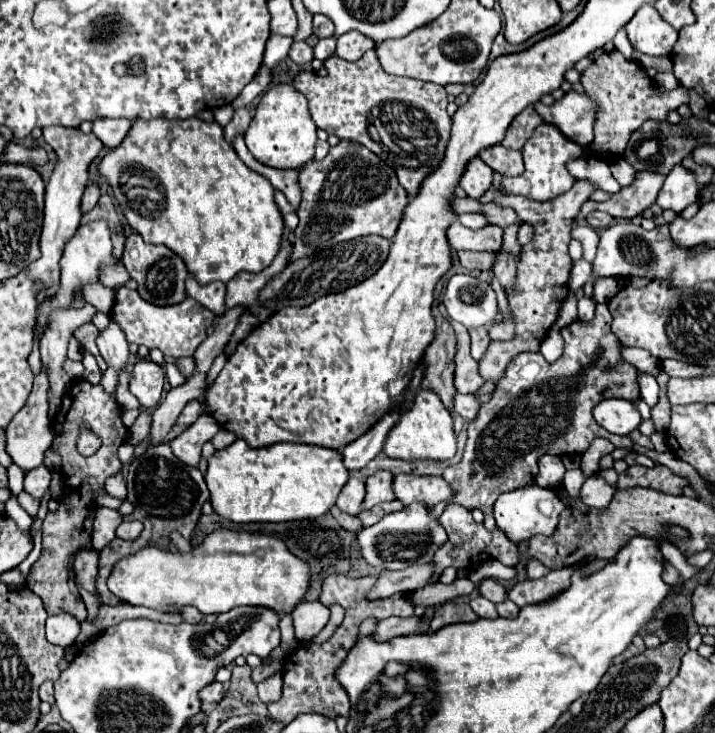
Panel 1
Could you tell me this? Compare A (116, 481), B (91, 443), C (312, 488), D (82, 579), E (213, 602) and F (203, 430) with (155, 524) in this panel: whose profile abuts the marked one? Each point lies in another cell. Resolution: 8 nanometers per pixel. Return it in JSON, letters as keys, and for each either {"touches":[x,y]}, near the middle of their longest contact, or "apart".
{"A":{"touches":[125,485]},"B":"apart","C":{"touches":[206,487]},"D":{"touches":[97,572]},"E":{"touches":[118,562]},"F":{"touches":[178,457]}}

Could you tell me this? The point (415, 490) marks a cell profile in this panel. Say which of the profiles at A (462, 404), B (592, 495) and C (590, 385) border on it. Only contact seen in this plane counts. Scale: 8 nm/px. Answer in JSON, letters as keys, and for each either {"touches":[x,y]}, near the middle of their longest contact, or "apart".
{"A":"apart","B":"apart","C":{"touches":[450,487]}}

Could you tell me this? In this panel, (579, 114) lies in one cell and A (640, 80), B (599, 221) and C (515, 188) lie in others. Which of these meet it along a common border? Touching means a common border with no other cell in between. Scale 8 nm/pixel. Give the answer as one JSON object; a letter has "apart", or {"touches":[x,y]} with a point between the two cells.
{"A":{"touches":[594,118]},"B":"apart","C":{"touches":[564,134]}}

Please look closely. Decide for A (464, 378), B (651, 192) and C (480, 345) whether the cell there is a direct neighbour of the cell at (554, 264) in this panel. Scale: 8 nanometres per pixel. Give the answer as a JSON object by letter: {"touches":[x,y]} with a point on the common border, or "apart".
{"A":{"touches":[479,372]},"B":{"touches":[581,207]},"C":{"touches":[486,351]}}

